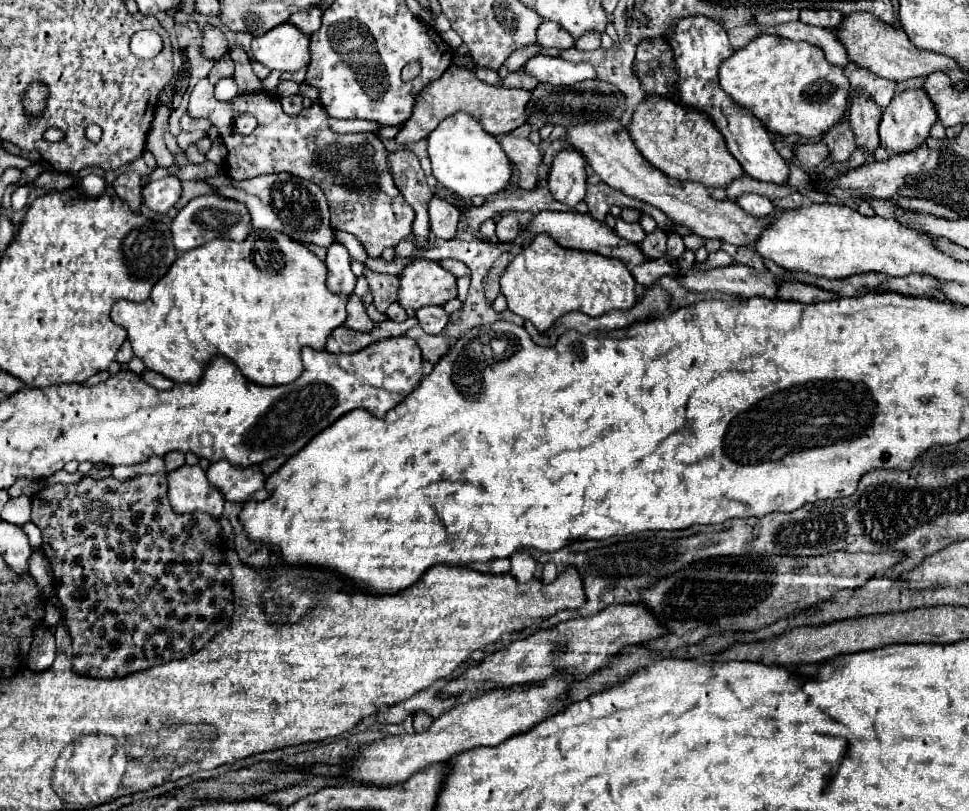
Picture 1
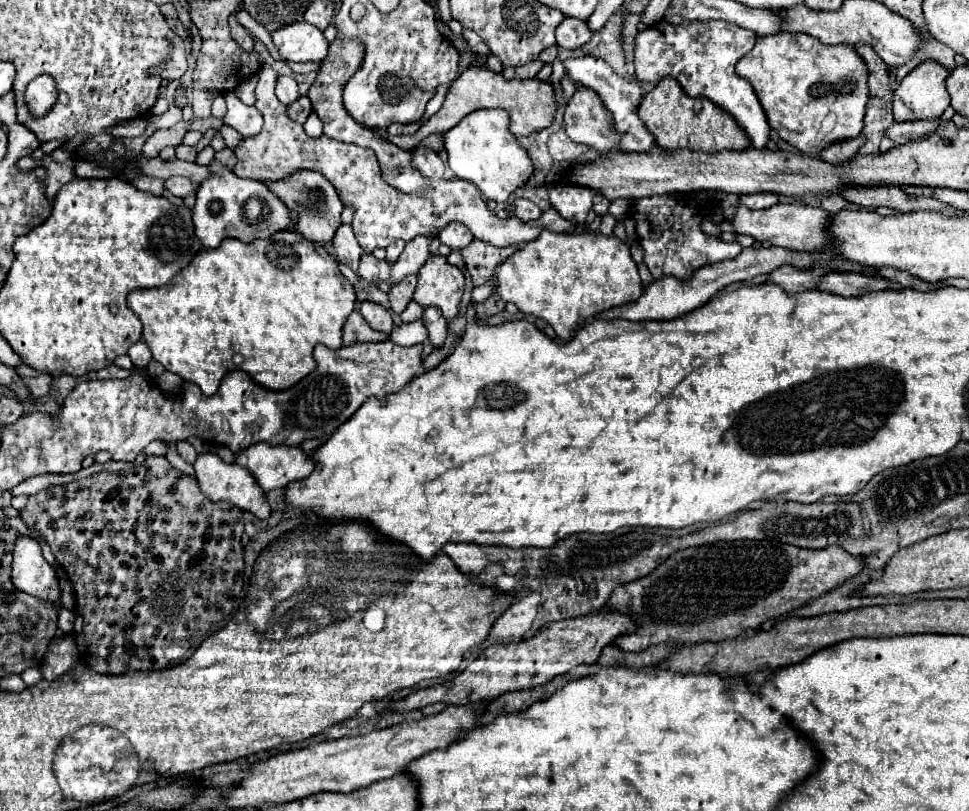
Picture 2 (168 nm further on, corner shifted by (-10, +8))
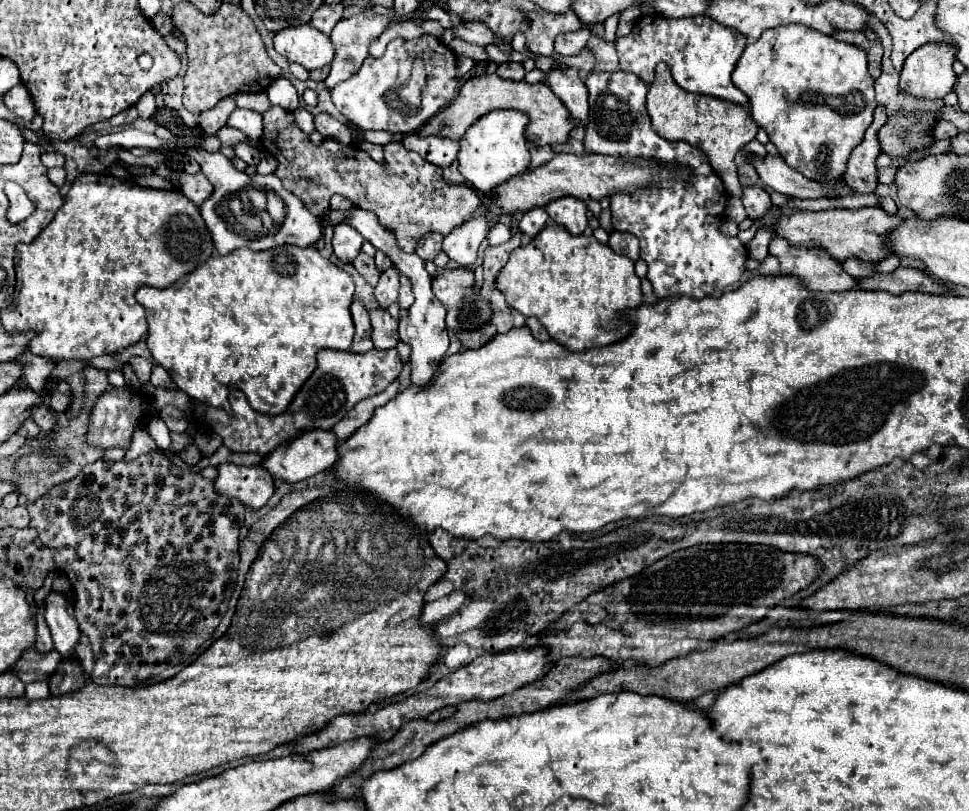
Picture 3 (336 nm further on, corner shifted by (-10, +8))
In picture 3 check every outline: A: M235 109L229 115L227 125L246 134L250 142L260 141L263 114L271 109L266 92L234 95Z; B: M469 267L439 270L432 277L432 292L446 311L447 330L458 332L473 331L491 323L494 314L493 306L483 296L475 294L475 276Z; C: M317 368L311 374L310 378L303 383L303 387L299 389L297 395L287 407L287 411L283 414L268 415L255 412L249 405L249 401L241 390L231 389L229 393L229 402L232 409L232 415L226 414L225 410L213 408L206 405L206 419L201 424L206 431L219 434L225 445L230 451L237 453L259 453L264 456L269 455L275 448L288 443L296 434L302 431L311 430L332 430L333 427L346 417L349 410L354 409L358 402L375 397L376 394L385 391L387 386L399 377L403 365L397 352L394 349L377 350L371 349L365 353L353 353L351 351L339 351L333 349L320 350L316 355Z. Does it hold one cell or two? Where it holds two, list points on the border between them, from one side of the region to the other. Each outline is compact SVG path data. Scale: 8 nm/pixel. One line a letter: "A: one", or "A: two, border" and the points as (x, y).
A: two, border (236, 107), (251, 108), (262, 115)
B: one
C: one

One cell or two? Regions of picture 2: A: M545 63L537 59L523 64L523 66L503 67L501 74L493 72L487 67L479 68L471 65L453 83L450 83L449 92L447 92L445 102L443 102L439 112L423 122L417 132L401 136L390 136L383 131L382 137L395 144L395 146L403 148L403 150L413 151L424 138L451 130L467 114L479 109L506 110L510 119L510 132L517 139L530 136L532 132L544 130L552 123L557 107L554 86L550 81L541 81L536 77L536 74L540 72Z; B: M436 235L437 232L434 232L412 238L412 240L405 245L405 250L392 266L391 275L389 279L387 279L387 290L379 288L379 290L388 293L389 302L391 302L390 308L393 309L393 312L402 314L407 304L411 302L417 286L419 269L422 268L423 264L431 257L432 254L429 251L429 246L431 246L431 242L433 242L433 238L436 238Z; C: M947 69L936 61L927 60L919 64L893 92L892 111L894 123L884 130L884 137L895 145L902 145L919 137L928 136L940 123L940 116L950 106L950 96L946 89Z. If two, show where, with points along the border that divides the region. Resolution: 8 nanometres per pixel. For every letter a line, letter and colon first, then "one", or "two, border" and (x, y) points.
A: two, border (501, 74), (508, 78), (536, 77)
B: two, border (417, 275), (410, 273), (402, 277), (388, 289), (388, 292)
C: two, border (939, 119), (917, 119), (894, 123)

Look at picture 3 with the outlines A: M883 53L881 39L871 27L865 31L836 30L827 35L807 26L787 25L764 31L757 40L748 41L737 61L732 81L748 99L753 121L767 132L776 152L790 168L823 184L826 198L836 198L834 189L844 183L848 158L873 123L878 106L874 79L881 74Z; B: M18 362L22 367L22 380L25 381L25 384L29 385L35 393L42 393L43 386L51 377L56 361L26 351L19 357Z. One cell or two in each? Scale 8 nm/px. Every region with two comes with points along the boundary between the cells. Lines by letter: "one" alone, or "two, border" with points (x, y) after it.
A: two, border (830, 36), (838, 41), (858, 45), (866, 54), (867, 71), (873, 79)
B: one

